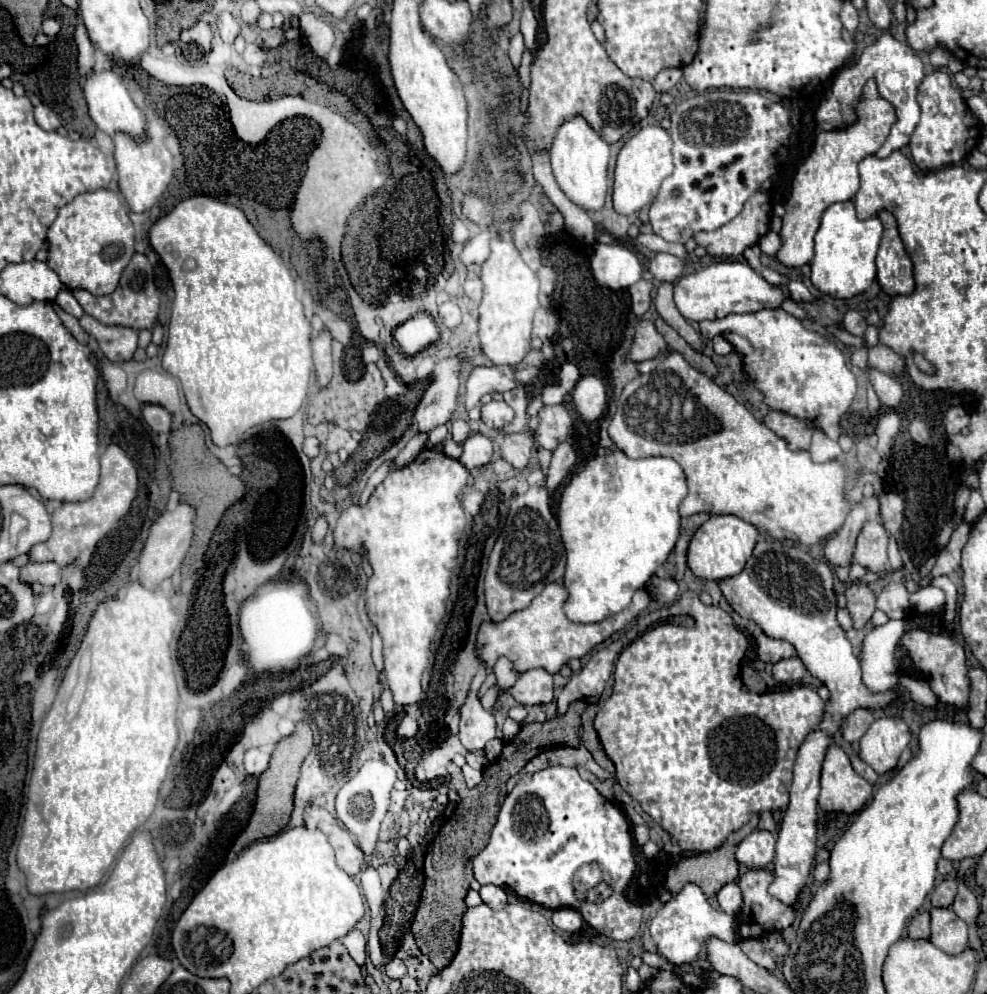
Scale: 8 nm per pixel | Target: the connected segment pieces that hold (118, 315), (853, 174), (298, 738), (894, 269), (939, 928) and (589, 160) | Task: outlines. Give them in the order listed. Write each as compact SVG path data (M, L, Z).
M144 254L132 256L130 264L122 272L118 288L112 294L92 296L86 290L72 290L72 294L76 296L76 300L80 302L80 306L84 308L86 314L94 316L98 322L108 324L108 326L116 324L116 326L128 326L134 330L144 330L144 328L152 330L156 316L158 316L158 308L160 308L160 298L158 298L156 284L154 284L154 272L152 272L152 266Z
M870 80L864 86L862 102L858 104L858 122L840 132L820 132L816 146L808 160L798 168L792 182L792 196L785 202L786 214L782 218L782 248L776 252L776 260L788 268L800 268L812 262L814 256L814 234L820 226L820 216L830 204L852 200L860 188L858 164L874 154L886 140L890 126L894 124L894 108L878 96L876 84Z
M304 720L296 724L294 734L286 736L284 740L280 740L276 744L268 770L262 772L260 778L258 778L254 816L250 816L250 824L246 826L246 830L250 832L250 840L256 842L256 840L262 840L262 838L274 836L288 824L290 812L292 812L292 798L294 798L294 786L296 786L296 780L298 780L298 772L300 772L304 758L310 754L310 750L312 750L312 728Z
M882 210L878 214L884 226L884 236L880 242L880 250L876 256L878 268L878 284L888 296L912 294L914 278L912 278L912 262L904 250L904 244L898 236L896 220L890 212Z
M932 908L930 942L942 952L956 956L968 948L968 924L960 920L952 908Z
M574 116L566 120L550 146L550 158L552 158L552 170L558 186L562 192L580 208L584 210L600 210L604 206L606 198L606 172L608 172L608 158L610 158L610 148L606 140L582 116Z

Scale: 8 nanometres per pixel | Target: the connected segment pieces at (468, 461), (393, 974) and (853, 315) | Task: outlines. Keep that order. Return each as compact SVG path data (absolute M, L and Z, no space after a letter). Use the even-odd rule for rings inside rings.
M478 434L478 436L472 436L464 442L464 454L460 456L460 462L468 470L488 464L490 458L492 458L492 440L490 438Z
M392 958L392 960L386 964L386 974L388 974L390 978L402 978L402 976L406 976L406 966L404 966L404 962L402 962L400 958Z
M848 310L842 324L844 324L844 330L850 332L850 334L854 334L854 336L864 336L864 332L866 332L866 328L868 328L864 316L858 314L856 310Z

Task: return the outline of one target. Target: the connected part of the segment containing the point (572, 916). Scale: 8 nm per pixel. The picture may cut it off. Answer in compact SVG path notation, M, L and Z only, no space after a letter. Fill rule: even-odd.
M560 908L560 910L554 910L552 922L554 922L560 930L578 932L580 926L582 926L582 916L580 916L576 910L572 910L572 908Z

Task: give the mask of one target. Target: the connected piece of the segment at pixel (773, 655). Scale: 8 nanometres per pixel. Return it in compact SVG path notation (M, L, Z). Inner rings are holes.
M760 634L756 638L756 642L758 642L758 656L760 656L762 662L774 664L774 662L778 662L782 658L796 656L794 646L790 642L786 642L786 640L776 640L776 638L770 638L766 634Z

